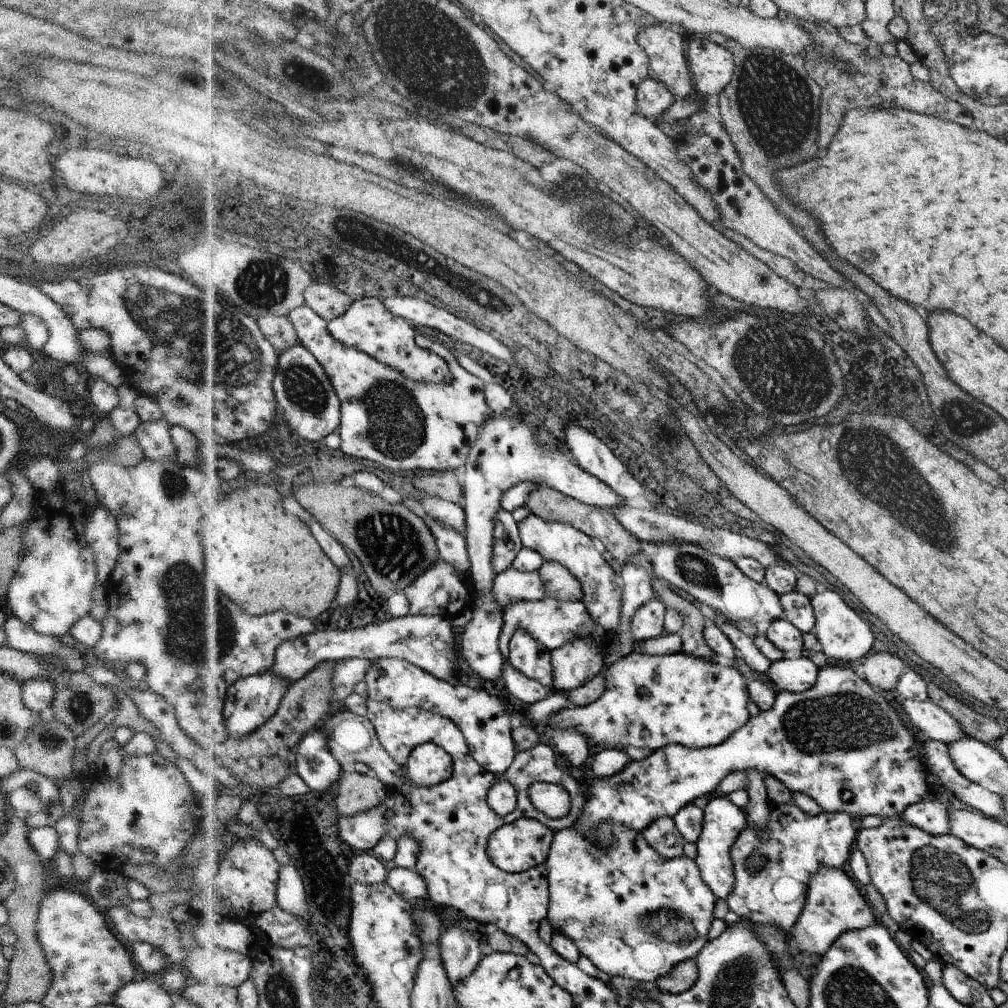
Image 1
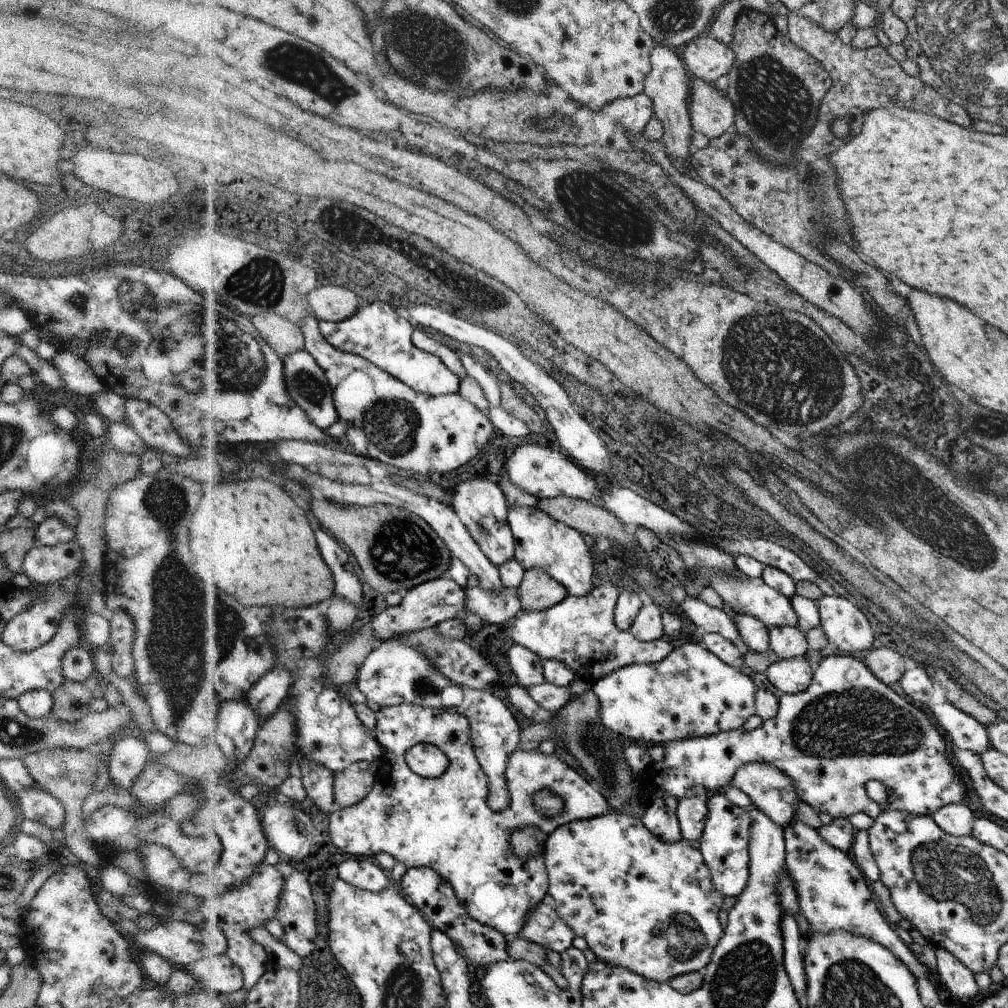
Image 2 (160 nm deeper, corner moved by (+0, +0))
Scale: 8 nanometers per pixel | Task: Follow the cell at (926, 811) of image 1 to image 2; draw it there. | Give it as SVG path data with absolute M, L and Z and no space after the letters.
M966 801L946 805L932 817L944 832L955 837L965 837L973 831L975 817L972 810L966 806Z

